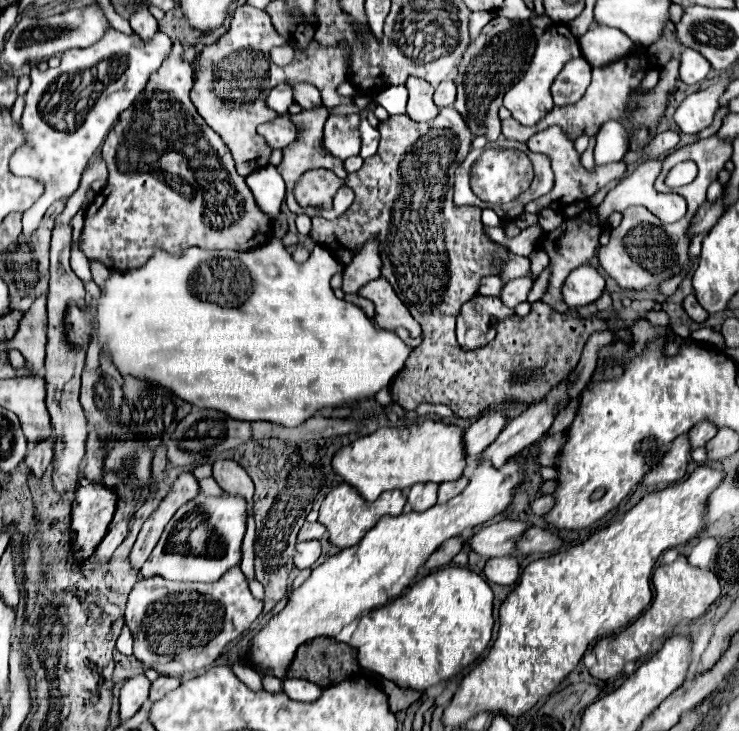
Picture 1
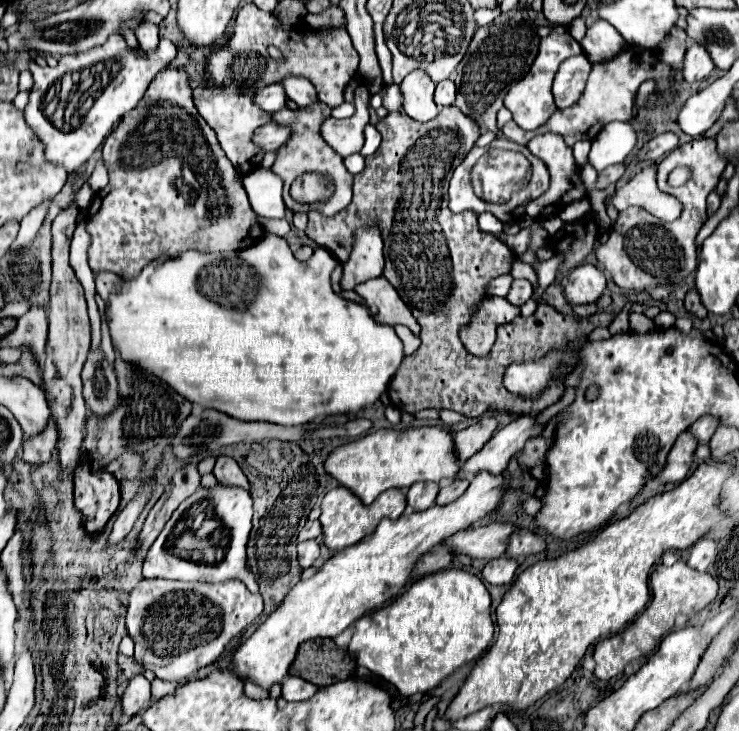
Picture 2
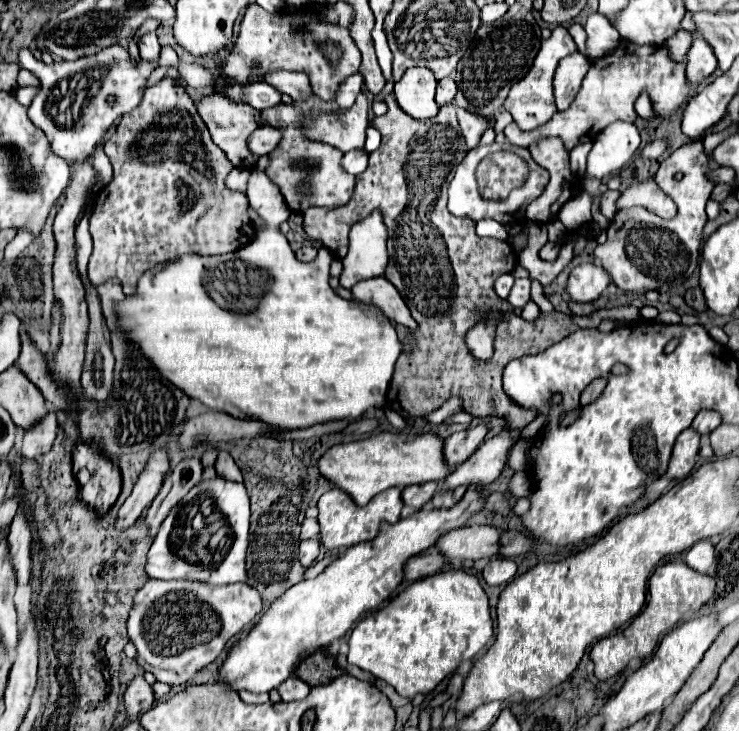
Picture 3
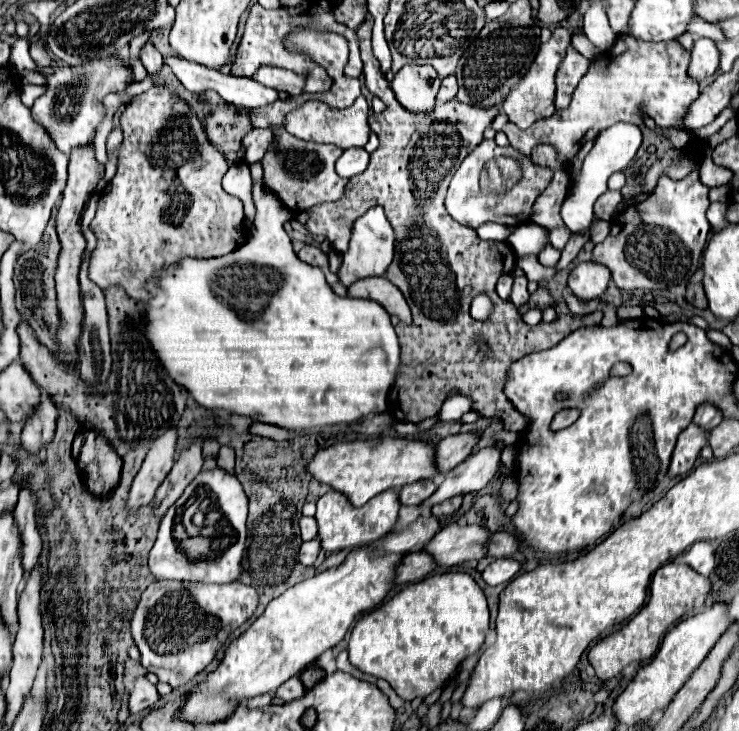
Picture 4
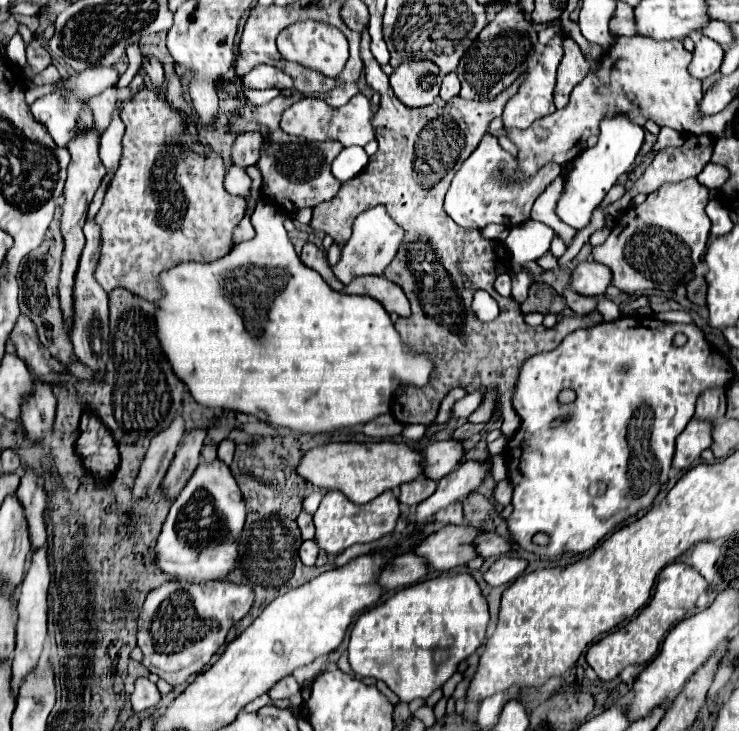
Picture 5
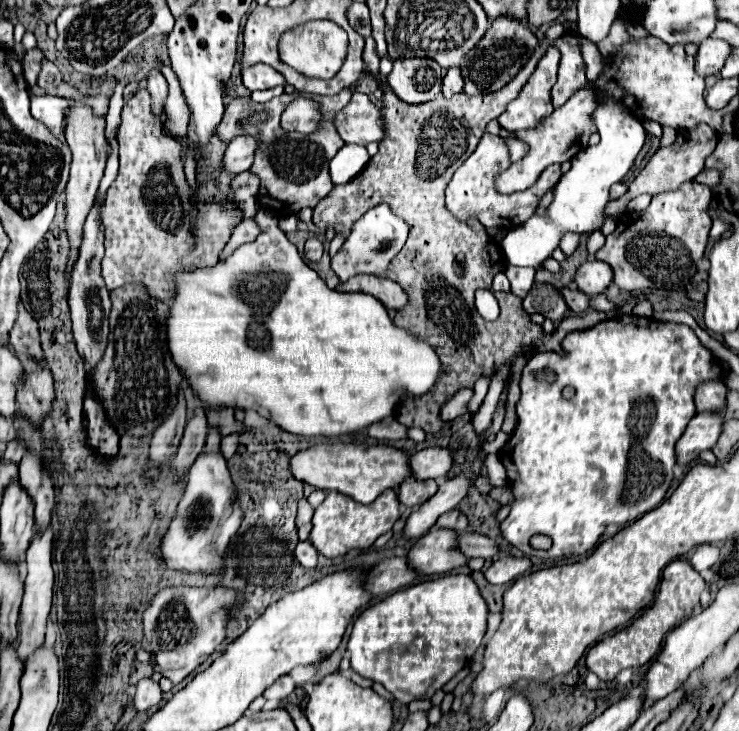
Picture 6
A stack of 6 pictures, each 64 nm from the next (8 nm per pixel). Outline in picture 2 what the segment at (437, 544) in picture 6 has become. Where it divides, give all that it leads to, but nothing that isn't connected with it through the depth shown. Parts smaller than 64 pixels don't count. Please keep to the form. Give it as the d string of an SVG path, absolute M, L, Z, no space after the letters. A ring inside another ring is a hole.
M490 524L482 528L468 528L460 530L458 534L450 536L444 544L454 550L454 554L466 554L470 558L502 558L506 554L510 536L520 530L520 526L514 524Z

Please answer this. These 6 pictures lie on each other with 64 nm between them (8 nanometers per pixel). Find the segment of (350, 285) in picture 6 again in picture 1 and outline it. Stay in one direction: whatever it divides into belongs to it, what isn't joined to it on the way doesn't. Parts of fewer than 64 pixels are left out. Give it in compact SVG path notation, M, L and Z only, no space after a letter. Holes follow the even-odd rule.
M378 278L368 282L366 286L360 288L360 296L368 298L376 306L376 324L384 330L396 330L396 328L406 328L410 332L410 338L416 338L422 334L420 324L410 316L402 300L396 296L392 286L386 282L386 278Z

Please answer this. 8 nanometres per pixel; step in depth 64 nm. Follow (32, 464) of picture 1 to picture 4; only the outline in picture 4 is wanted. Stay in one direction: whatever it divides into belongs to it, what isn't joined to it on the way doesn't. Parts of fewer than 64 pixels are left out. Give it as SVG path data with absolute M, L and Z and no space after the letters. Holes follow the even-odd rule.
M42 396L40 406L34 410L34 414L24 424L22 448L26 452L36 454L52 442L54 432L56 432L56 416L58 416L58 410L50 402L50 396Z

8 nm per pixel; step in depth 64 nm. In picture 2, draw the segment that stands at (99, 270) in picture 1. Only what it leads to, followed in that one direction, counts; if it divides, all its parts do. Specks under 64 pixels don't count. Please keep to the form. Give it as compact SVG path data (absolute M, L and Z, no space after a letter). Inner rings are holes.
M98 272L98 274L94 274L94 280L96 280L98 294L106 300L108 294L114 292L114 284L118 282L118 276L112 272Z

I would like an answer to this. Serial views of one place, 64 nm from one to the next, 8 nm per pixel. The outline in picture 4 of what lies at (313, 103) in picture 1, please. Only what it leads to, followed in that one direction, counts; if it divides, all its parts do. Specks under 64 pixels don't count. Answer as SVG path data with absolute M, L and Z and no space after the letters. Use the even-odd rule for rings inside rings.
M266 66L266 68L260 68L258 74L254 74L254 80L268 88L278 90L278 92L288 92L290 96L300 96L300 94L304 94L306 74L296 74L296 72L290 72L284 68Z

